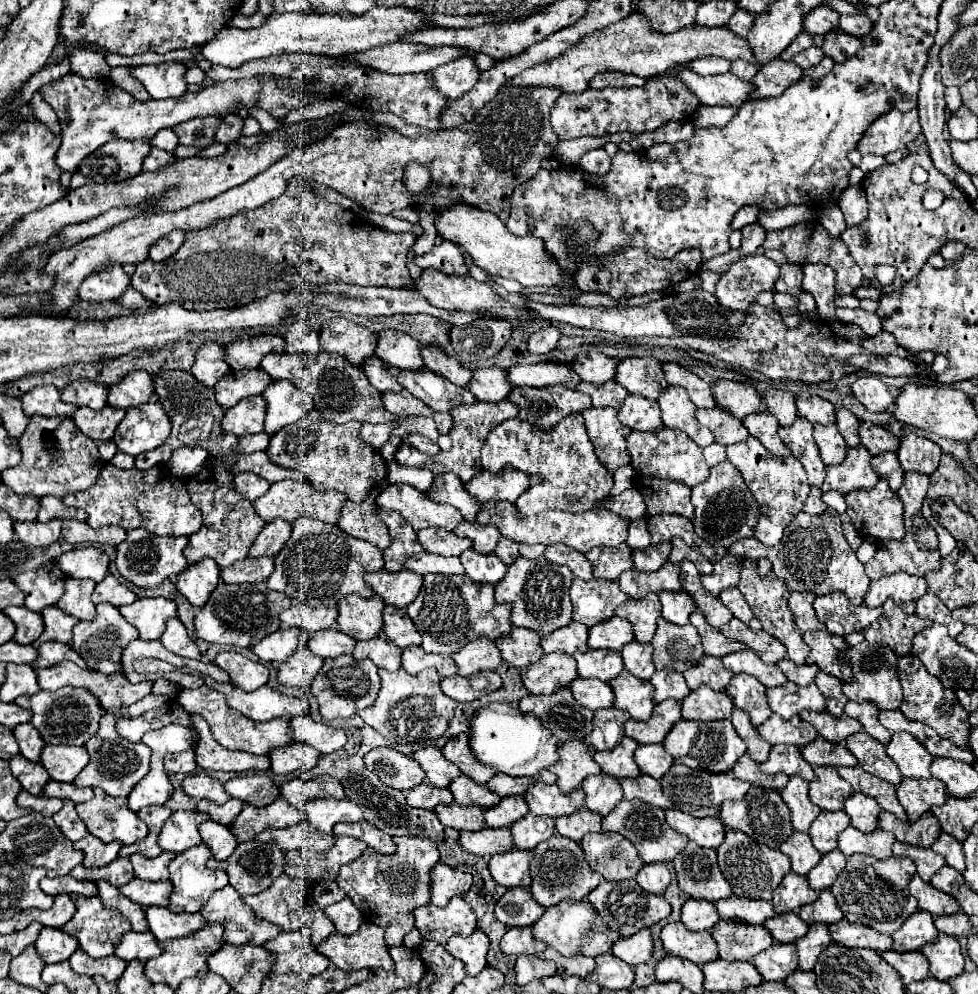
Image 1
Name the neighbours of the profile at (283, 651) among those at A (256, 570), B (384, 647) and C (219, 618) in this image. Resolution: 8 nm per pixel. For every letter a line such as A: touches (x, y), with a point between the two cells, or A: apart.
A: apart
B: apart
C: touches (266, 635)

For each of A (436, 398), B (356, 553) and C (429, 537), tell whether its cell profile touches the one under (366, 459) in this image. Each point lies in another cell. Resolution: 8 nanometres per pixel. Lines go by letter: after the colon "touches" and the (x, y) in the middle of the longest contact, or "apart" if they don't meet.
A: apart
B: apart
C: apart

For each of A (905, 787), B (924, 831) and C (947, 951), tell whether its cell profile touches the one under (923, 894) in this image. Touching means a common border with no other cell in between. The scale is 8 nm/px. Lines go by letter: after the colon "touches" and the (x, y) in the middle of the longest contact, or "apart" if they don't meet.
A: apart
B: apart
C: apart

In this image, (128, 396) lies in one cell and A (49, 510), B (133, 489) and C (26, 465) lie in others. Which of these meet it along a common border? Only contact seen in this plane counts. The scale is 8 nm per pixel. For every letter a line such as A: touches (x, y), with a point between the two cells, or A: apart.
A: apart
B: apart
C: apart

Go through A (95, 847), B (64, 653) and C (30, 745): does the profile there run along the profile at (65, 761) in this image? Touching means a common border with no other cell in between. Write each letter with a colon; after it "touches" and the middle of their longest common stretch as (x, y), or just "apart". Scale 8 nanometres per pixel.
A: apart
B: apart
C: touches (40, 753)

